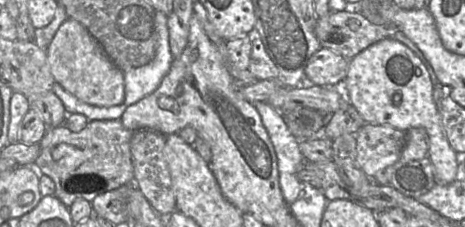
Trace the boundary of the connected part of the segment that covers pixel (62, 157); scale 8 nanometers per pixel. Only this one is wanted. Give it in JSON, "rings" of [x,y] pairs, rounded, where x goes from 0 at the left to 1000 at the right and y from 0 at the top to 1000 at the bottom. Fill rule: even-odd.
{"rings":[[[258,524],[196,529],[170,581],[155,581],[140,551],[101,564],[71,736],[116,797],[116,859],[142,912],[151,916],[168,872],[198,890],[215,855],[288,802],[280,652],[288,581],[271,568]]]}

